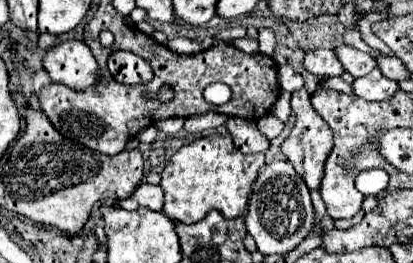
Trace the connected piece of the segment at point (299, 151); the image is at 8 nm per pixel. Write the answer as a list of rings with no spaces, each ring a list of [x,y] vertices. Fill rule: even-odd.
[[[305,87],[293,91],[291,107],[293,107],[293,113],[295,113],[295,125],[293,125],[289,137],[283,141],[281,151],[287,157],[287,161],[291,161],[295,171],[305,179],[307,187],[309,189],[319,189],[323,167],[325,167],[325,159],[327,159],[329,151],[333,149],[333,135],[329,133],[329,127],[325,127],[323,119],[313,111],[313,107],[309,107],[309,99],[311,97],[309,97]]]

